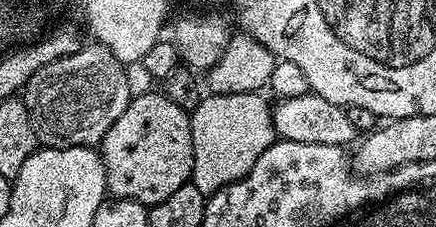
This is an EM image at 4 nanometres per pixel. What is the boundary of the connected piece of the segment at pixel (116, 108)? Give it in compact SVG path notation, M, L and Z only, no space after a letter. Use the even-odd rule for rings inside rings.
M84 43L77 54L69 54L41 66L33 78L29 78L21 98L29 110L29 122L37 134L40 145L49 148L89 148L102 145L105 134L131 101L133 89L127 81L128 69L103 44Z

